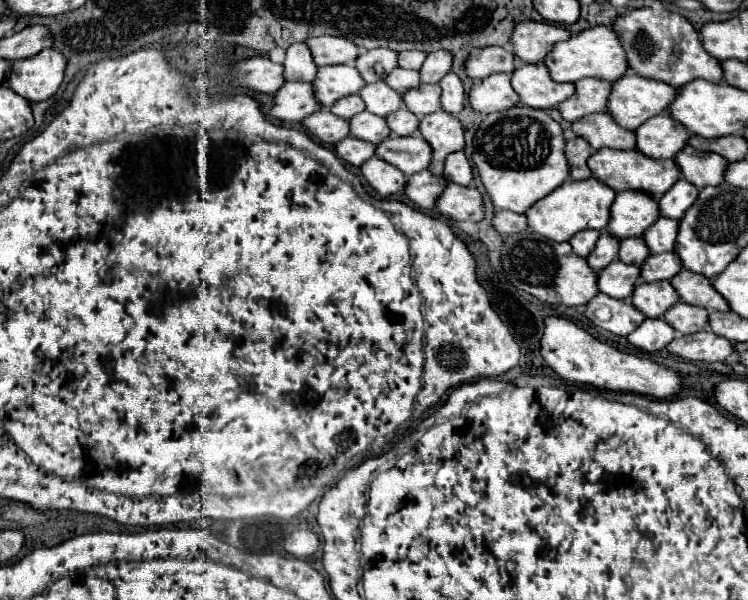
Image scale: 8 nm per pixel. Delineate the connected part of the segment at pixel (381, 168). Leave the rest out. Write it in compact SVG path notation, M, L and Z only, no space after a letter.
M372 157L362 165L362 173L366 177L366 181L384 197L388 195L396 195L400 191L404 191L406 187L406 175L402 171L398 171L396 167L390 167L390 163Z

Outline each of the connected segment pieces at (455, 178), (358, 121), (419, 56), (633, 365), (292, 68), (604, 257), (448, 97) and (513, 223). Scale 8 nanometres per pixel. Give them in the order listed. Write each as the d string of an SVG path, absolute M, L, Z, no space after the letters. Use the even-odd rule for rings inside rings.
M458 151L458 153L450 153L446 157L446 167L444 167L444 177L452 183L458 183L458 185L470 185L472 179L474 179L474 173L472 173L472 165L468 163L464 151Z
M362 111L350 119L350 135L378 145L378 143L382 143L382 139L390 137L390 129L386 127L384 117Z
M402 51L398 55L398 65L404 69L420 69L426 59L426 53L422 51Z
M546 317L544 319L544 335L540 339L540 355L546 365L562 379L574 383L588 383L600 389L610 391L632 391L640 395L650 395L656 399L670 399L676 397L684 385L684 379L650 359L640 359L630 353L622 353L598 339L594 339L588 331L572 323L564 317Z
M304 41L292 43L284 61L284 77L286 81L314 81L318 73L318 65L310 55L310 47Z
M604 231L596 243L596 249L588 255L588 263L592 269L600 271L604 267L608 267L616 257L618 257L618 239L614 239L614 235L608 235L608 231Z
M448 73L440 81L440 87L442 87L442 109L452 115L458 115L464 109L464 99L466 99L466 89L462 79L456 73Z
M496 211L494 215L494 229L502 235L512 235L512 233L522 233L528 229L526 225L526 215L518 215L512 211Z

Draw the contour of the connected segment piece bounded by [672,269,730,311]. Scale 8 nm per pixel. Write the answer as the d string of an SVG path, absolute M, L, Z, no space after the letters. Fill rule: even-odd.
M684 269L676 277L672 277L672 285L678 291L680 299L686 303L700 305L706 309L716 309L716 311L730 311L726 299L722 299L718 291L714 291L712 279L706 279L704 275Z

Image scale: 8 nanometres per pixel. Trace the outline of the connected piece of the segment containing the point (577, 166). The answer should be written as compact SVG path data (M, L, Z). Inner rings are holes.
M582 137L566 143L566 157L570 163L570 177L572 179L588 179L592 175L592 171L588 167L590 155L592 155L592 149Z

